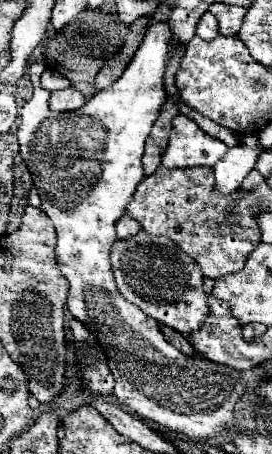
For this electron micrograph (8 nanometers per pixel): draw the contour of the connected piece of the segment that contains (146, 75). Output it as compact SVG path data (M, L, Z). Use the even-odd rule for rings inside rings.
M165 22L153 24L139 50L135 52L131 64L123 72L123 76L109 88L95 92L79 110L57 114L47 106L47 90L37 88L31 100L21 108L21 124L17 130L17 140L21 146L21 158L27 164L33 184L41 196L41 210L53 220L57 232L55 254L61 268L61 274L69 280L69 298L67 310L79 322L83 322L91 334L95 334L99 346L107 356L109 370L115 378L115 398L127 410L157 422L173 432L183 432L189 438L209 438L219 430L237 430L233 424L233 406L245 392L245 380L239 370L217 364L217 372L205 372L203 360L193 360L191 356L181 354L177 348L165 342L157 320L145 316L135 304L127 302L119 290L115 288L115 280L111 278L111 262L109 252L111 244L117 240L115 222L125 214L125 208L133 200L137 184L145 178L141 156L145 140L155 124L161 106L169 98L163 74L169 56L169 36L171 30ZM77 160L93 160L99 164L77 164Z

